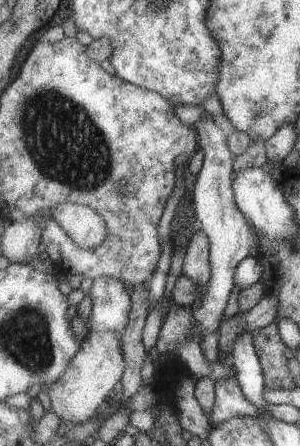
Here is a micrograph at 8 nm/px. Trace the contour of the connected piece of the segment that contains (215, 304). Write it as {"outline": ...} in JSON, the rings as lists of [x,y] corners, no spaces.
{"outline":[[[205,116],[194,124],[194,128],[200,138],[199,148],[203,152],[204,159],[202,168],[196,176],[192,204],[199,226],[210,238],[212,262],[212,277],[204,290],[200,304],[195,307],[194,315],[208,333],[220,328],[223,322],[221,316],[227,308],[229,296],[237,293],[235,282],[237,267],[242,260],[256,254],[260,242],[257,234],[251,232],[248,220],[236,201],[233,183],[234,164],[238,156],[230,149],[225,130],[217,124],[217,120]]]}

